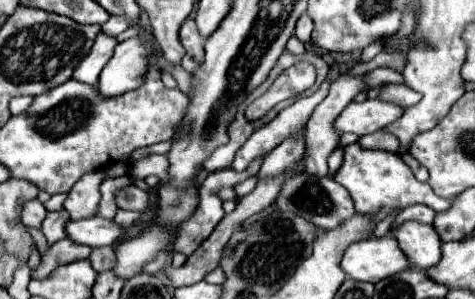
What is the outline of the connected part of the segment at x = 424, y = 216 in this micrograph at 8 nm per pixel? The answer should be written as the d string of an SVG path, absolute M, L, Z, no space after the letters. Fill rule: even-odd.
M422 204L408 206L408 208L404 208L404 210L396 216L392 228L394 228L394 226L400 226L400 224L406 222L406 220L418 220L418 222L424 222L424 224L432 224L434 214L436 214L436 212L432 212L428 206L422 206Z

